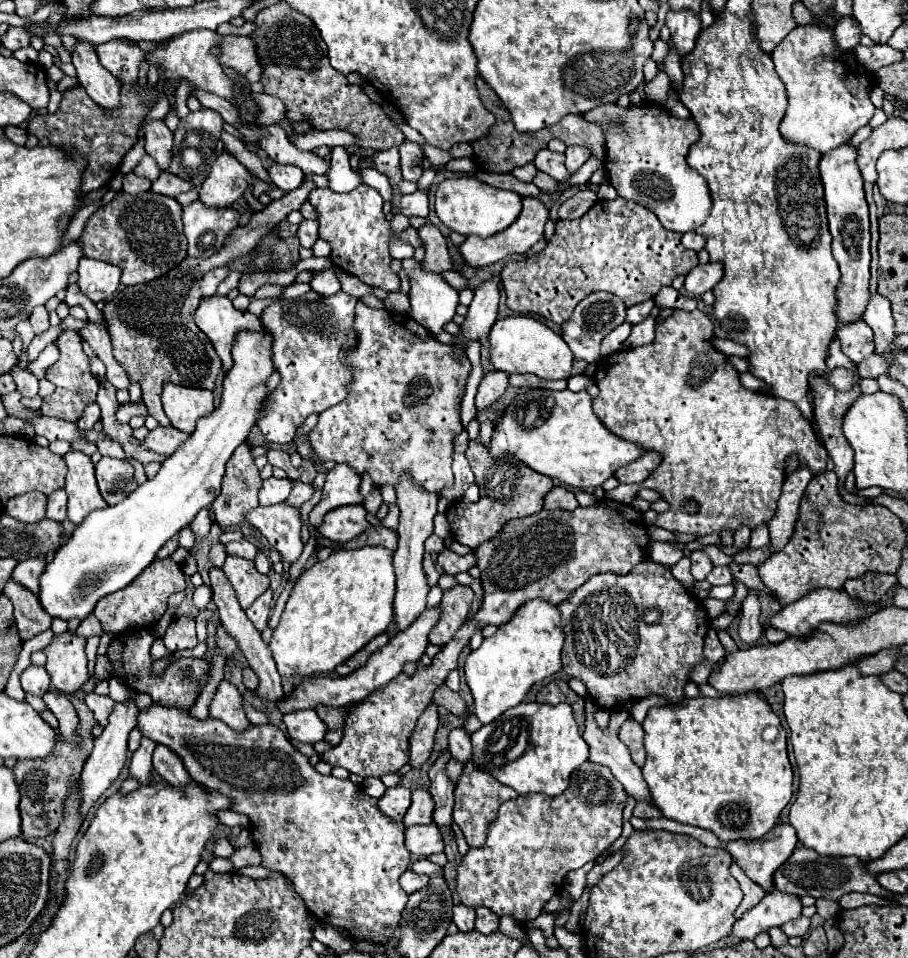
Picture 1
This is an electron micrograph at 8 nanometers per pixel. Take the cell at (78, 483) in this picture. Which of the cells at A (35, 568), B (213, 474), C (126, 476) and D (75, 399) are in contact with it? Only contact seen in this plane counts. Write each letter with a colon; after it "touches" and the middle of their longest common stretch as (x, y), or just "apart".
A: apart
B: touches (91, 512)
C: touches (99, 486)
D: apart

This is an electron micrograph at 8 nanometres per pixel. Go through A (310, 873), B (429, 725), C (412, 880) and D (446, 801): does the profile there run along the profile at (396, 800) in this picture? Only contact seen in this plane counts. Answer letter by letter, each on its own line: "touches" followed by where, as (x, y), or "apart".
A: touches (385, 814)
B: apart
C: apart
D: apart

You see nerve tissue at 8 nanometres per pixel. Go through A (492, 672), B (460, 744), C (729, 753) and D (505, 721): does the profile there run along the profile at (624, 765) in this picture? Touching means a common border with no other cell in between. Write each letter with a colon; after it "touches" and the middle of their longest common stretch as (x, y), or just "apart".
A: apart
B: apart
C: touches (647, 786)
D: touches (587, 744)

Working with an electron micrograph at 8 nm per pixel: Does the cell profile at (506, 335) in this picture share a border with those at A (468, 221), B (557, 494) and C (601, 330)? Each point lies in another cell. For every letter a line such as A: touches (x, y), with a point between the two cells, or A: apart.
A: apart
B: apart
C: touches (568, 346)

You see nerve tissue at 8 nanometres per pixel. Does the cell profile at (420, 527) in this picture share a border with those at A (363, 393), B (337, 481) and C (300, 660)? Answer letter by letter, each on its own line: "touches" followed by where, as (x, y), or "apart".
A: touches (416, 482)
B: apart
C: touches (394, 585)

